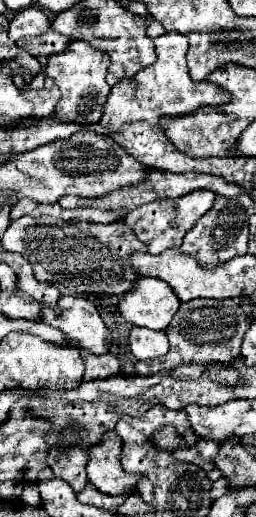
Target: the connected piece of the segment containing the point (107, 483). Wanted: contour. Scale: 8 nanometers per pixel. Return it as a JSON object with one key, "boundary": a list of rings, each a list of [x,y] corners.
{"boundary":[[[106,431],[98,445],[88,449],[88,483],[108,495],[120,495],[128,487],[136,487],[136,479],[140,479],[140,475],[124,473],[120,467],[120,451],[122,443],[116,431]]]}

